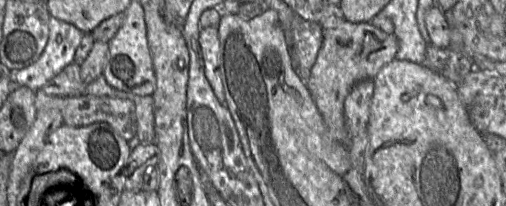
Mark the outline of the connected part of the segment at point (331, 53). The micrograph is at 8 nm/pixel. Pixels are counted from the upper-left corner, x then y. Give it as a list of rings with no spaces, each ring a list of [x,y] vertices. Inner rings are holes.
[[[342,19],[333,27],[323,29],[323,40],[315,63],[313,64],[306,86],[320,112],[330,136],[349,148],[349,135],[344,119],[344,100],[351,88],[363,79],[374,79],[378,72],[391,62],[398,50],[398,40],[395,35],[387,34],[373,26],[370,22],[352,23]]]

